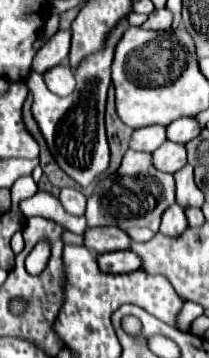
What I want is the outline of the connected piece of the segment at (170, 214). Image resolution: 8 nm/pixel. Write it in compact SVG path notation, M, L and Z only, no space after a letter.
M178 203L170 205L170 207L164 211L164 215L162 215L160 231L162 231L164 235L178 237L178 233L182 233L186 227L188 227L188 221L186 221L186 217L184 217L184 209L182 209Z

